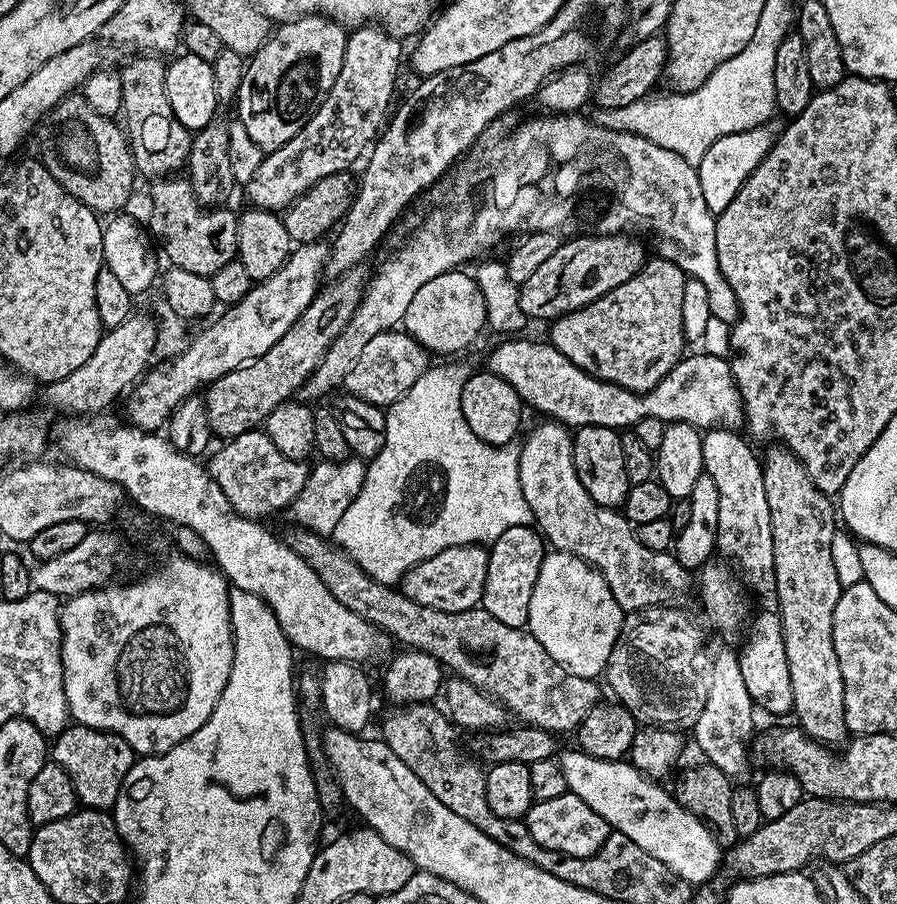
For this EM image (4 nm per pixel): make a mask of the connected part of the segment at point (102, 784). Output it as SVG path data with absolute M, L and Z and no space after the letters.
M78 723L65 728L51 741L50 756L54 763L66 770L76 791L77 801L83 807L101 810L115 809L118 790L122 790L126 774L138 760L126 738Z

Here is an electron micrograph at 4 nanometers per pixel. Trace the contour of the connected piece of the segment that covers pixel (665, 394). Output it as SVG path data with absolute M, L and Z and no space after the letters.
M504 338L501 344L488 356L487 371L494 373L502 382L510 382L514 390L518 390L521 401L540 412L545 412L545 417L559 422L569 429L585 428L586 426L602 426L603 428L615 428L617 430L632 430L642 418L658 418L664 421L665 425L693 424L695 428L707 430L710 428L730 428L740 430L745 427L744 403L740 397L738 386L734 382L731 363L725 357L711 356L709 352L697 351L697 356L685 355L648 392L631 392L617 384L611 384L600 380L597 376L590 375L586 370L574 366L570 358L552 345L551 342L544 344L540 340L518 340L522 338Z

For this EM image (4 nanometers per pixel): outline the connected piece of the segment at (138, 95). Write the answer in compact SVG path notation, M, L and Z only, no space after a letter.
M136 54L125 68L119 69L122 78L123 106L121 108L126 135L135 158L137 173L144 179L157 180L169 177L178 168L183 169L187 163L191 131L182 126L170 107L166 95L166 64L156 54Z

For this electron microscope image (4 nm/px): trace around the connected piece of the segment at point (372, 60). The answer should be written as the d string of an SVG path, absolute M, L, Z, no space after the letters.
M380 26L360 27L349 35L346 54L342 58L342 70L338 70L338 78L335 79L334 86L330 88L330 93L323 100L322 106L313 112L306 126L294 138L290 138L278 150L265 155L253 178L245 184L244 192L249 205L268 211L285 211L323 177L349 171L353 167L352 164L359 157L360 159L363 157L387 121L396 75L400 72L400 46L402 46L401 41L385 32Z

